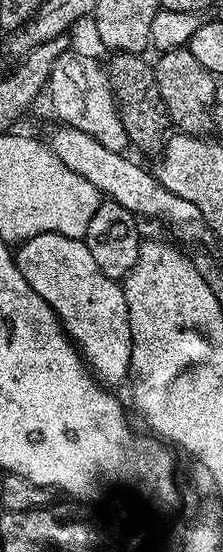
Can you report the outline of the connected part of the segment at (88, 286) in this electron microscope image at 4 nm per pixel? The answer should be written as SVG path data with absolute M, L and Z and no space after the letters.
M41 234L32 236L21 243L16 250L16 261L24 280L32 284L36 296L40 296L54 309L54 315L62 324L62 329L70 335L84 355L84 361L101 385L107 388L118 388L122 381L127 381L130 374L130 351L114 350L117 346L125 347L130 341L130 321L126 291L115 279L104 276L96 264L92 252L88 252L85 241L81 238L69 238L63 234Z

